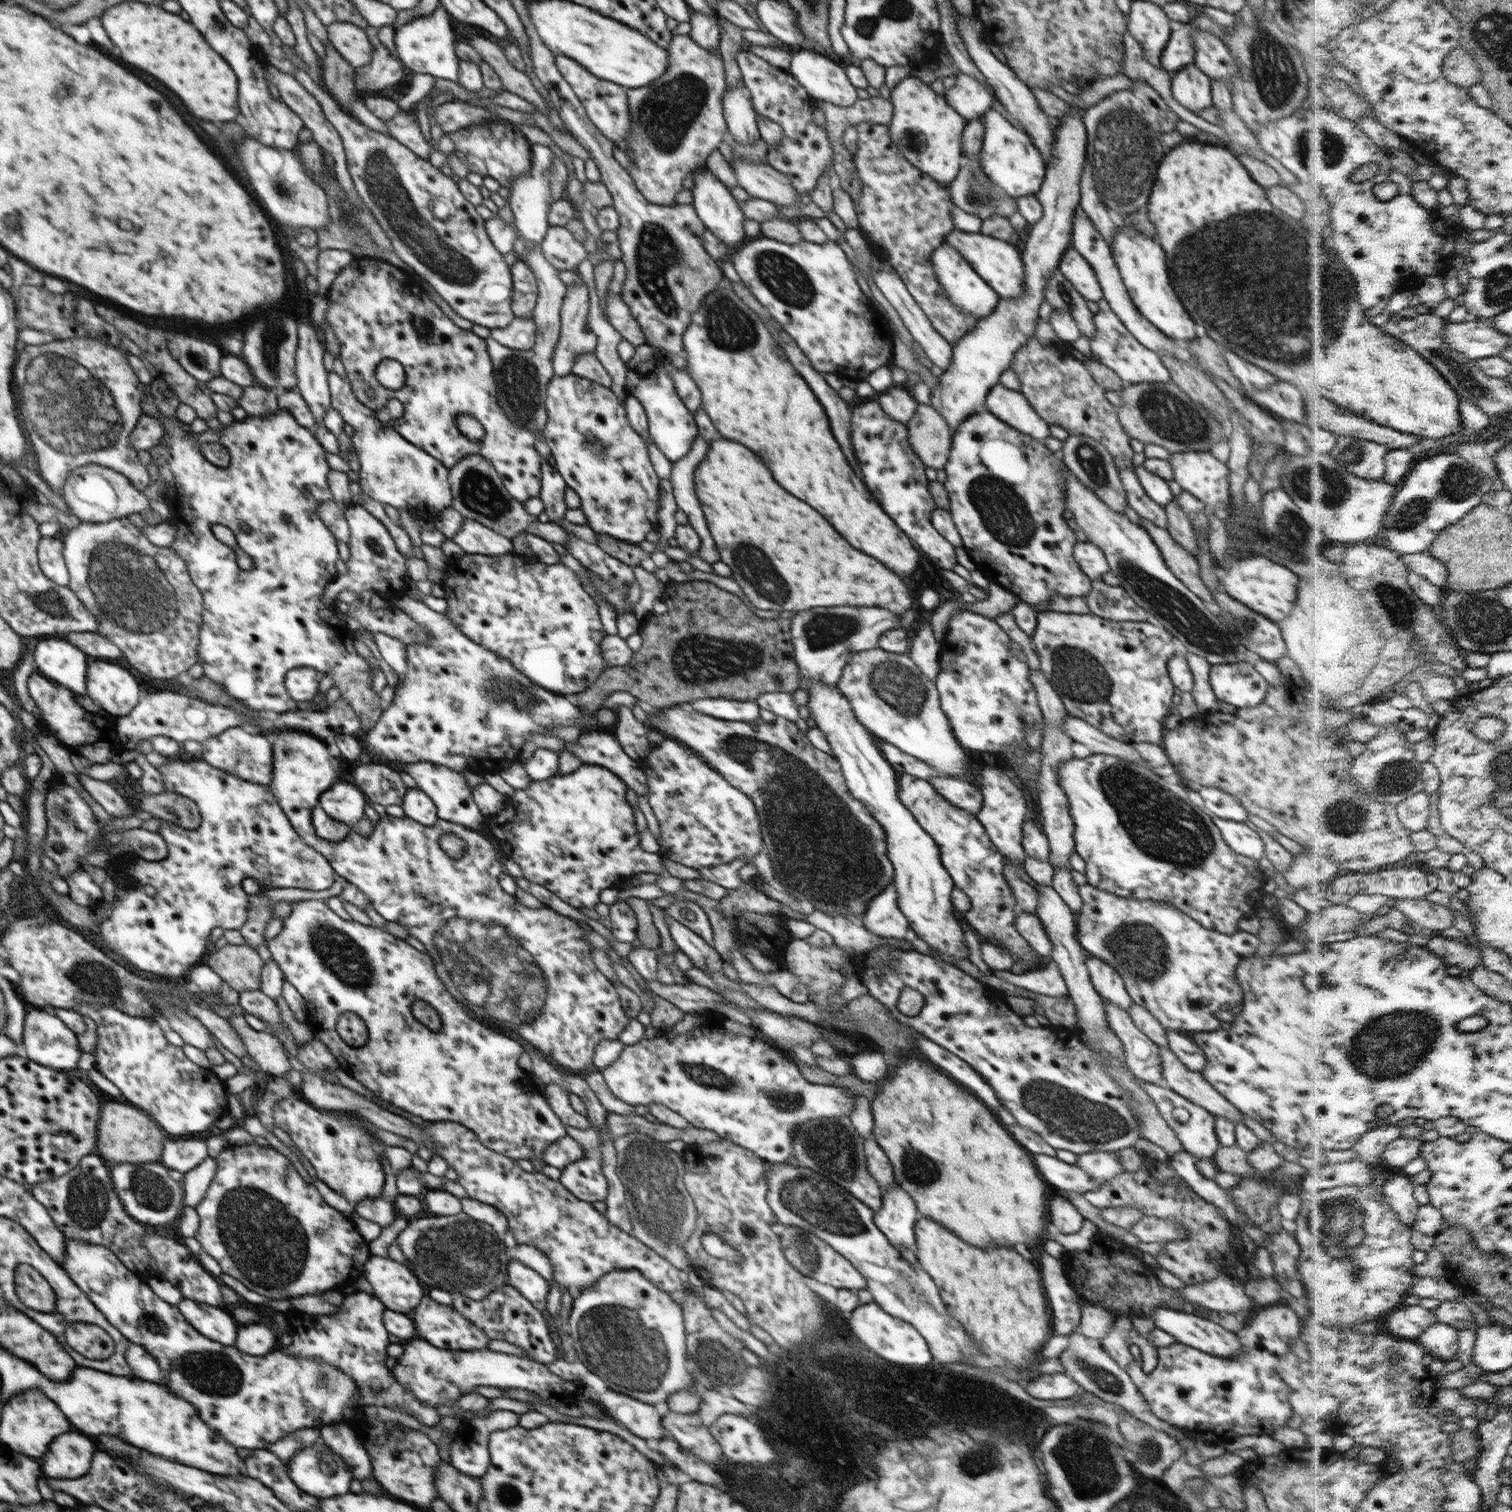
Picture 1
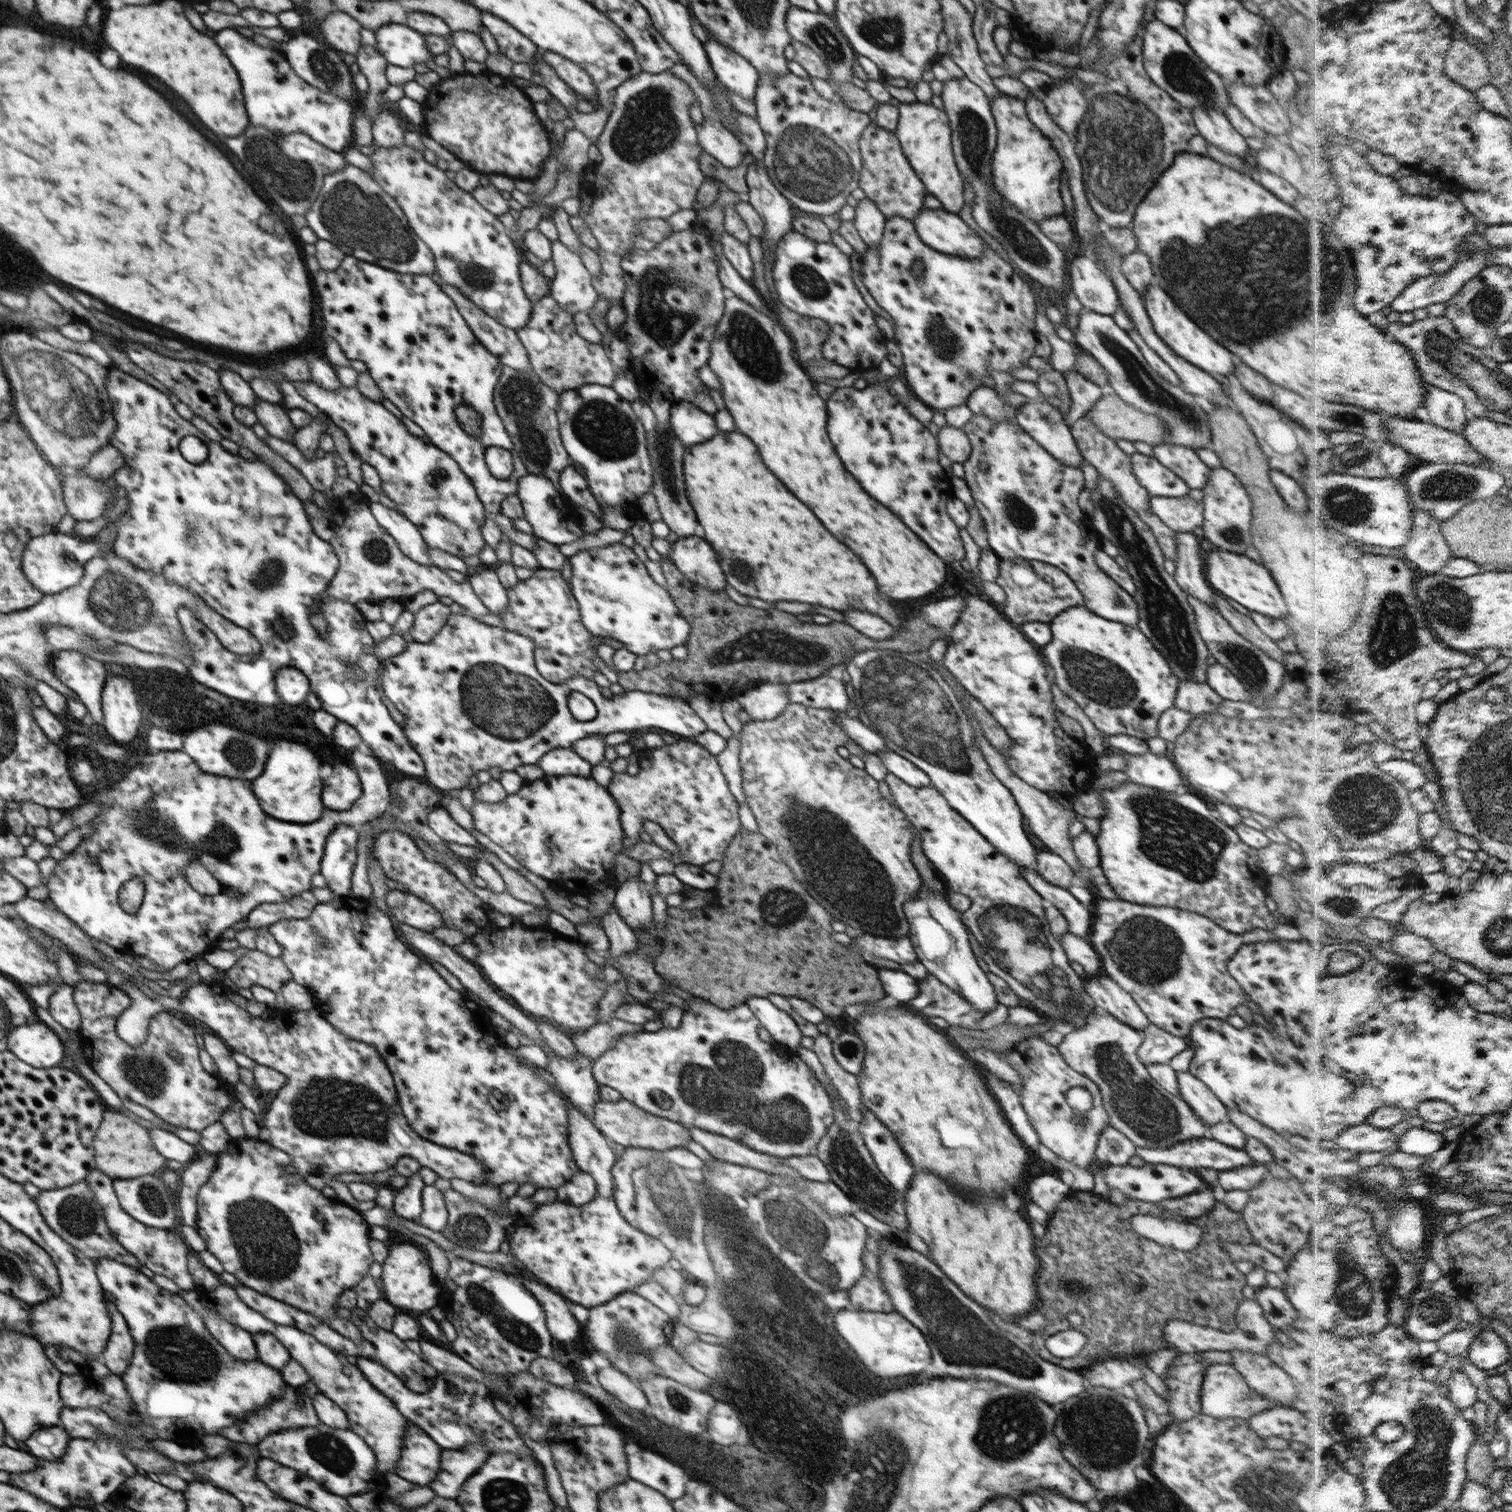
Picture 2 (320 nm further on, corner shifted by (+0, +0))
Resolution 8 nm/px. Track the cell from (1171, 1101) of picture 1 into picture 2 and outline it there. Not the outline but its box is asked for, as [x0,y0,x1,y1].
[1177,1072,1227,1129]

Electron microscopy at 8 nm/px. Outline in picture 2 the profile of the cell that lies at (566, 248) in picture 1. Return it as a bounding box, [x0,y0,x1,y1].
[549,239,599,316]

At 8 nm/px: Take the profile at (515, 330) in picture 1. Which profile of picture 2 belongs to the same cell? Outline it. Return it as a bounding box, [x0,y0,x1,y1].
[517,294,617,395]

